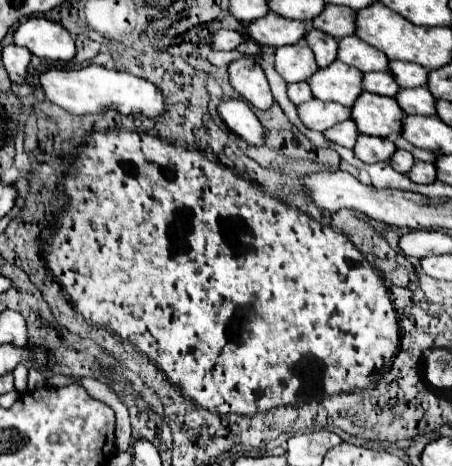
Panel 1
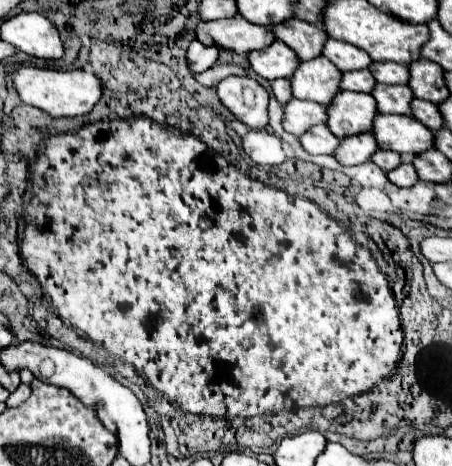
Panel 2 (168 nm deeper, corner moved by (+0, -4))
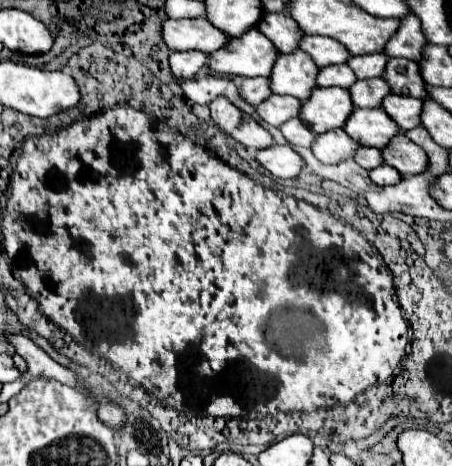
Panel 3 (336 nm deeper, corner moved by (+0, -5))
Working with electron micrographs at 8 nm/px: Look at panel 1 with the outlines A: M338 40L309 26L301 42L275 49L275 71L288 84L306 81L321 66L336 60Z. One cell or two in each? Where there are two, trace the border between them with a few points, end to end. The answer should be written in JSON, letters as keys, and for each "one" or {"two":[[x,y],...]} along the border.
{"A":{"two":[[302,40],[312,53],[318,67]]}}

